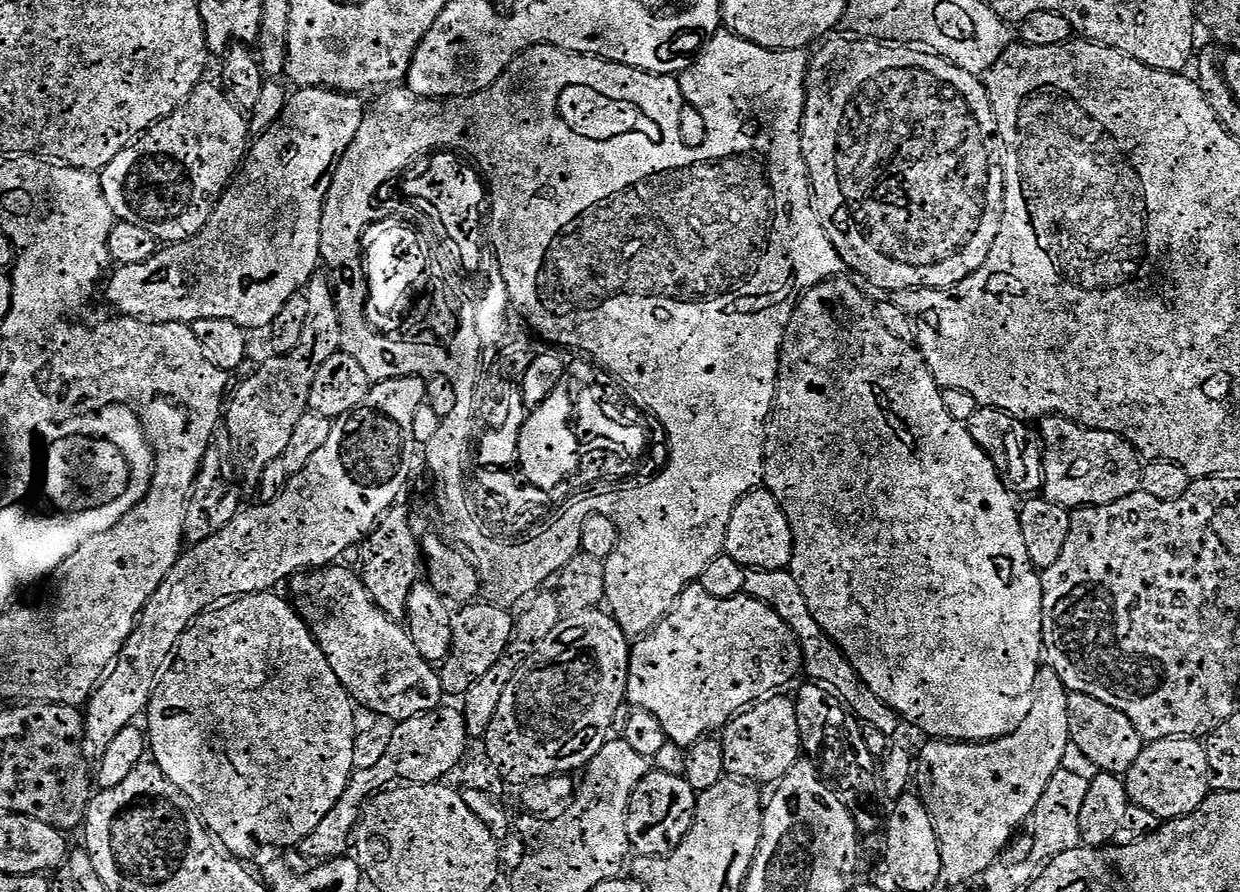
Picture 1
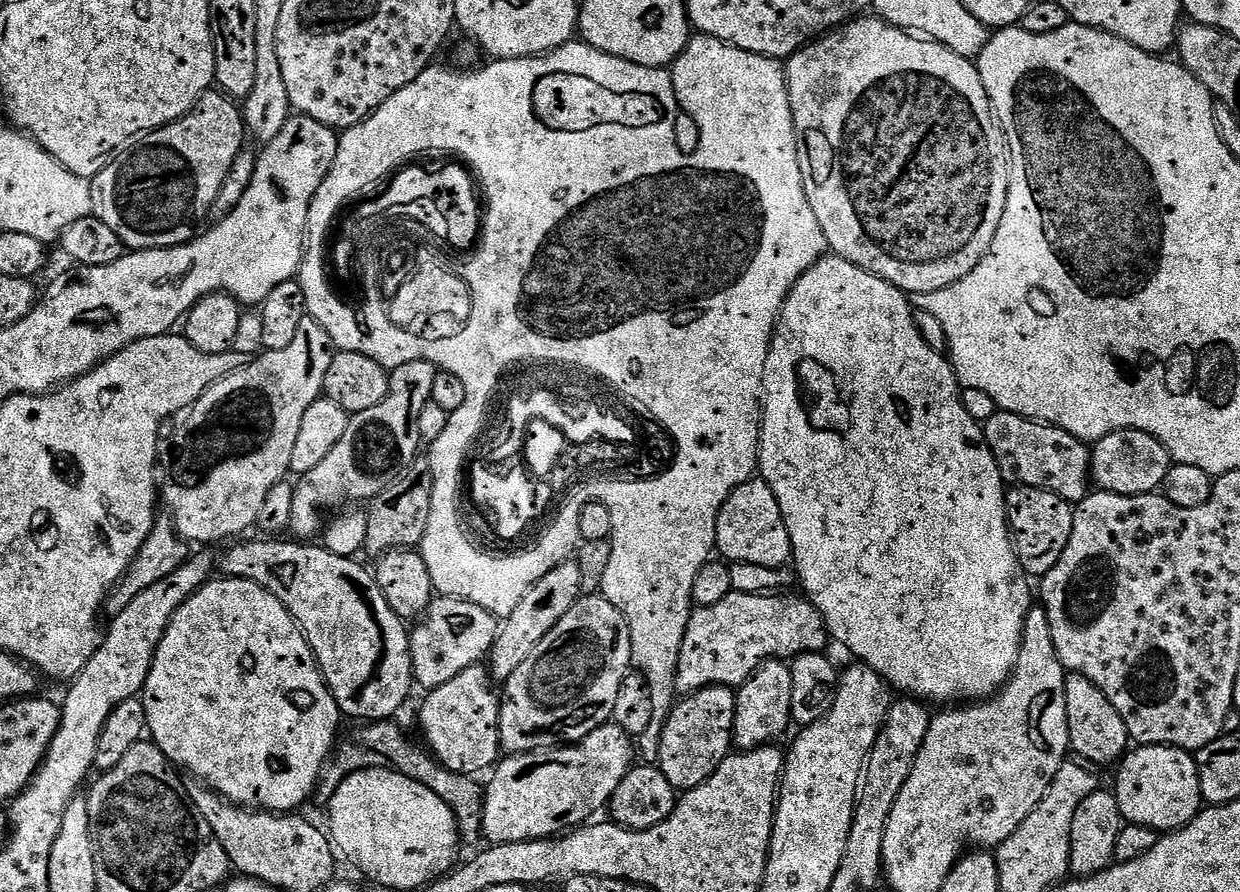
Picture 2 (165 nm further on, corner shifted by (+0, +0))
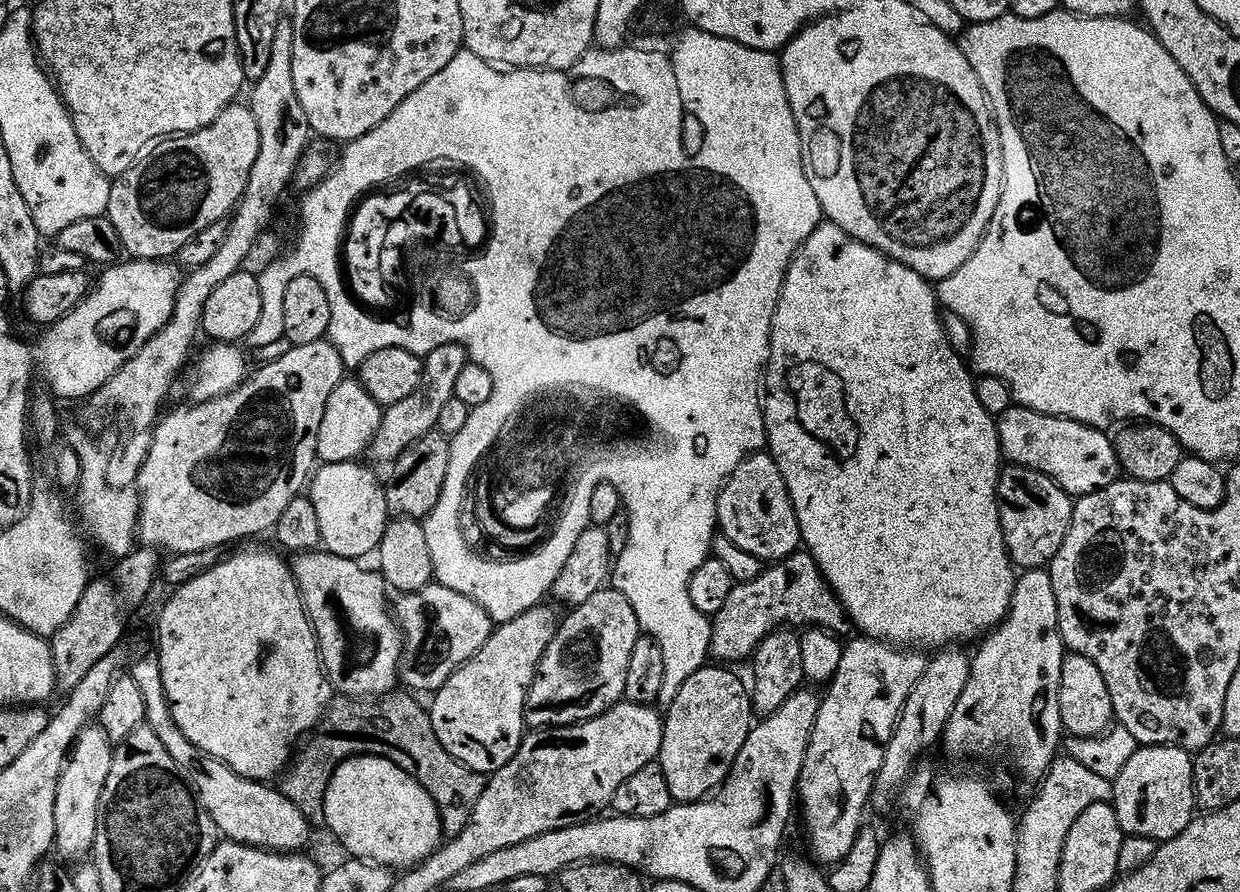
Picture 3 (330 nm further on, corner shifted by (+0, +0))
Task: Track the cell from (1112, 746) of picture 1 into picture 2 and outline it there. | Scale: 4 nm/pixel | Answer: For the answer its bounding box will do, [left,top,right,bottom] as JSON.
[1064,674,1130,765]

